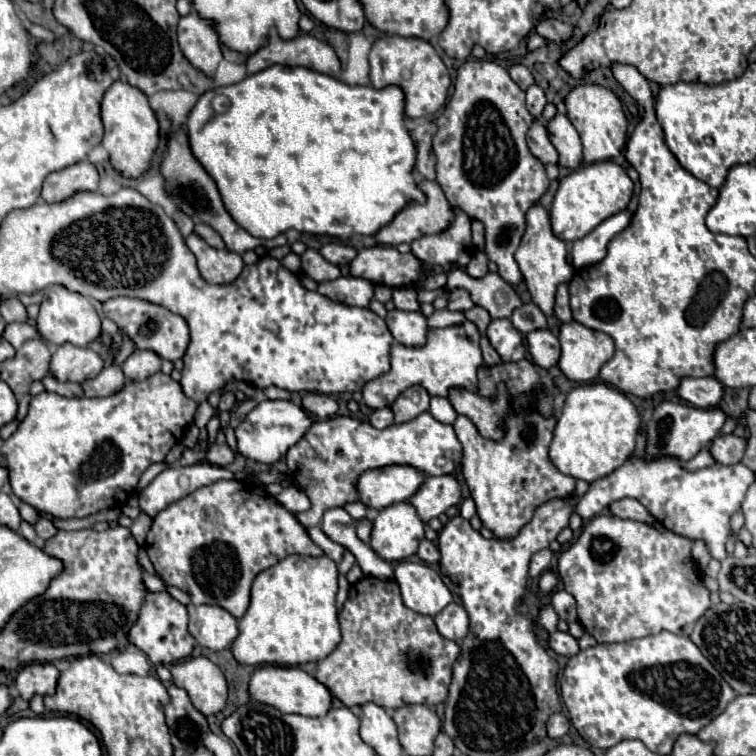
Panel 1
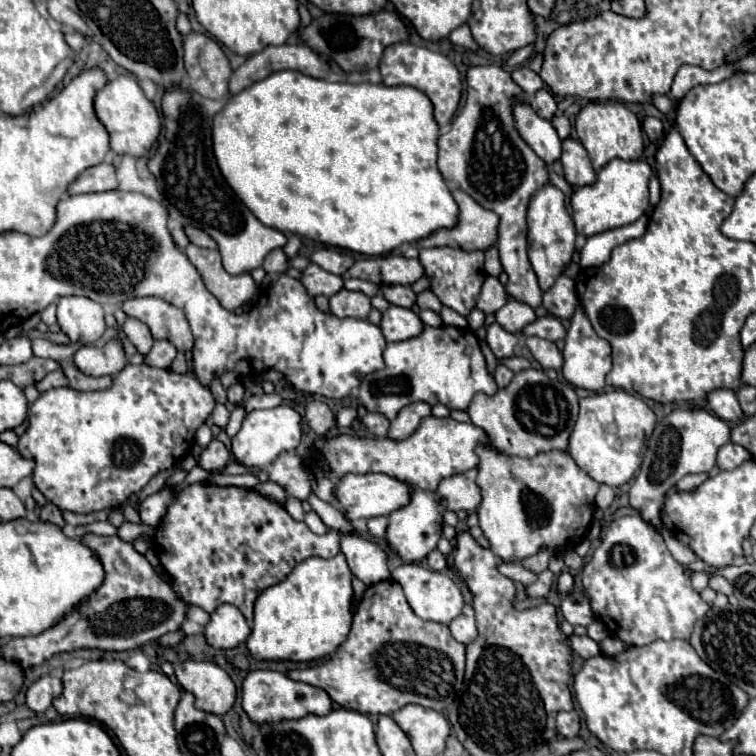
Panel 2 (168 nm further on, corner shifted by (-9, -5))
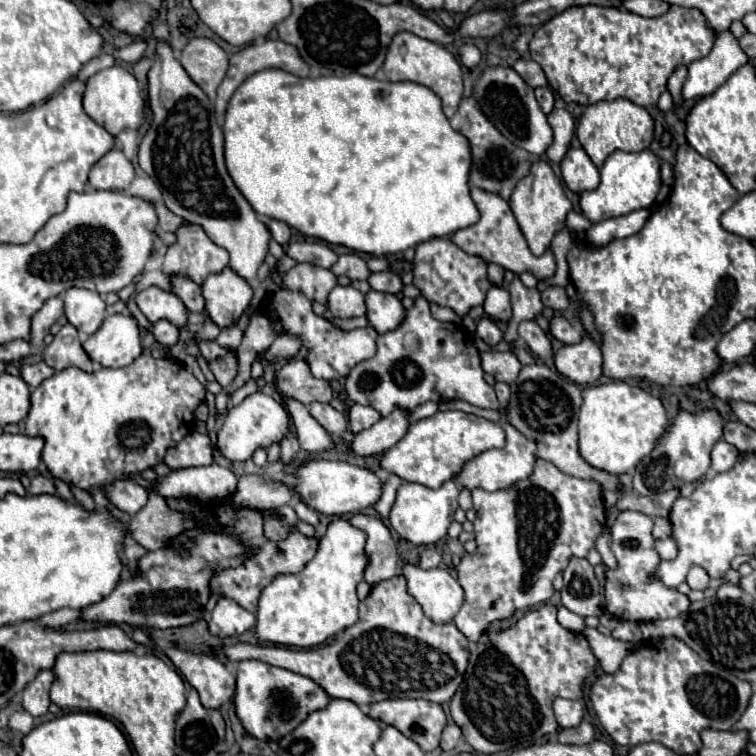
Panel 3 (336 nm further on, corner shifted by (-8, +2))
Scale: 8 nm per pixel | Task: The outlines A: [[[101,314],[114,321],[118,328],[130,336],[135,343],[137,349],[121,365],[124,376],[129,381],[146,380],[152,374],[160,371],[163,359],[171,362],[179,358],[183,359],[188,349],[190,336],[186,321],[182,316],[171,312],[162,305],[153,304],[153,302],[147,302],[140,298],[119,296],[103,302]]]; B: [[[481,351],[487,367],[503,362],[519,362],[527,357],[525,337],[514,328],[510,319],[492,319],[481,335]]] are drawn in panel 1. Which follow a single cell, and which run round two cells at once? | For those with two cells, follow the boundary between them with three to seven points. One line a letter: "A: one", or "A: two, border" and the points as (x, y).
A: two, border (137, 349), (151, 349), (162, 359)
B: two, border (485, 334), (491, 347), (502, 360)

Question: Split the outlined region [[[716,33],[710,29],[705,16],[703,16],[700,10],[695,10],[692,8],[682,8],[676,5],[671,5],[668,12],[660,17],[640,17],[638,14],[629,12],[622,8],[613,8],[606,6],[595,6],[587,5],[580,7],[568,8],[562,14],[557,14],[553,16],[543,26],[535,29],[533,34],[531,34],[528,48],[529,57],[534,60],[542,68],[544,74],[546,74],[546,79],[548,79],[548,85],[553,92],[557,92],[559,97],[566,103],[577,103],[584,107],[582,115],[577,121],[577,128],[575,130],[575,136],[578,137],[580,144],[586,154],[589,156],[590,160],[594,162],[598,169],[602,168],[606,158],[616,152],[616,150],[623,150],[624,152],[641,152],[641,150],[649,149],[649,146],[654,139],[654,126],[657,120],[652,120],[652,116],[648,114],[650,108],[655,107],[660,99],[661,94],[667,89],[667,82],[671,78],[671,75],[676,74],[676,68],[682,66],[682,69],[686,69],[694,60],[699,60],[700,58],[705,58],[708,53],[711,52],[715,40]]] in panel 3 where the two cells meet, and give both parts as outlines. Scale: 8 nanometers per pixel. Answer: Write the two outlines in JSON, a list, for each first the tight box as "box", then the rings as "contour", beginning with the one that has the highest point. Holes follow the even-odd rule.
[{"box":[529,5,716,107],"contour":[[[587,5],[568,8],[562,14],[553,16],[531,34],[529,57],[542,68],[548,85],[566,103],[577,103],[582,107],[597,102],[627,98],[634,104],[655,107],[661,94],[667,89],[671,75],[676,68],[686,69],[694,60],[705,58],[711,52],[716,33],[710,29],[700,10],[671,5],[660,17],[640,17],[622,8]]]},{"box":[575,98,657,169],"contour":[[[627,98],[597,102],[597,104],[584,107],[582,115],[576,120],[575,136],[578,137],[590,160],[600,169],[606,158],[616,150],[641,152],[641,150],[649,149],[654,139],[654,126],[657,120],[652,120],[648,112],[650,112],[649,108],[634,104]]]}]

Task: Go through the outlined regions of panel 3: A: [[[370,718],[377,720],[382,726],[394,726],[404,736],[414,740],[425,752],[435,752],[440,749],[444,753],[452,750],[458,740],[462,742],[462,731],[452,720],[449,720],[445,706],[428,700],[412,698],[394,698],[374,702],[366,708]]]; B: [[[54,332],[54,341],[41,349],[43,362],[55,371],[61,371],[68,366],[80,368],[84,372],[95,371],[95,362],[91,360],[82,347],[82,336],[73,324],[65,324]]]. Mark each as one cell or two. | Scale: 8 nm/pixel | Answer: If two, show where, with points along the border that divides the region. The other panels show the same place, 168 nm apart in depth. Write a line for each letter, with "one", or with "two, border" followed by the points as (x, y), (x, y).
A: two, border (448, 719), (440, 735), (439, 748)
B: one

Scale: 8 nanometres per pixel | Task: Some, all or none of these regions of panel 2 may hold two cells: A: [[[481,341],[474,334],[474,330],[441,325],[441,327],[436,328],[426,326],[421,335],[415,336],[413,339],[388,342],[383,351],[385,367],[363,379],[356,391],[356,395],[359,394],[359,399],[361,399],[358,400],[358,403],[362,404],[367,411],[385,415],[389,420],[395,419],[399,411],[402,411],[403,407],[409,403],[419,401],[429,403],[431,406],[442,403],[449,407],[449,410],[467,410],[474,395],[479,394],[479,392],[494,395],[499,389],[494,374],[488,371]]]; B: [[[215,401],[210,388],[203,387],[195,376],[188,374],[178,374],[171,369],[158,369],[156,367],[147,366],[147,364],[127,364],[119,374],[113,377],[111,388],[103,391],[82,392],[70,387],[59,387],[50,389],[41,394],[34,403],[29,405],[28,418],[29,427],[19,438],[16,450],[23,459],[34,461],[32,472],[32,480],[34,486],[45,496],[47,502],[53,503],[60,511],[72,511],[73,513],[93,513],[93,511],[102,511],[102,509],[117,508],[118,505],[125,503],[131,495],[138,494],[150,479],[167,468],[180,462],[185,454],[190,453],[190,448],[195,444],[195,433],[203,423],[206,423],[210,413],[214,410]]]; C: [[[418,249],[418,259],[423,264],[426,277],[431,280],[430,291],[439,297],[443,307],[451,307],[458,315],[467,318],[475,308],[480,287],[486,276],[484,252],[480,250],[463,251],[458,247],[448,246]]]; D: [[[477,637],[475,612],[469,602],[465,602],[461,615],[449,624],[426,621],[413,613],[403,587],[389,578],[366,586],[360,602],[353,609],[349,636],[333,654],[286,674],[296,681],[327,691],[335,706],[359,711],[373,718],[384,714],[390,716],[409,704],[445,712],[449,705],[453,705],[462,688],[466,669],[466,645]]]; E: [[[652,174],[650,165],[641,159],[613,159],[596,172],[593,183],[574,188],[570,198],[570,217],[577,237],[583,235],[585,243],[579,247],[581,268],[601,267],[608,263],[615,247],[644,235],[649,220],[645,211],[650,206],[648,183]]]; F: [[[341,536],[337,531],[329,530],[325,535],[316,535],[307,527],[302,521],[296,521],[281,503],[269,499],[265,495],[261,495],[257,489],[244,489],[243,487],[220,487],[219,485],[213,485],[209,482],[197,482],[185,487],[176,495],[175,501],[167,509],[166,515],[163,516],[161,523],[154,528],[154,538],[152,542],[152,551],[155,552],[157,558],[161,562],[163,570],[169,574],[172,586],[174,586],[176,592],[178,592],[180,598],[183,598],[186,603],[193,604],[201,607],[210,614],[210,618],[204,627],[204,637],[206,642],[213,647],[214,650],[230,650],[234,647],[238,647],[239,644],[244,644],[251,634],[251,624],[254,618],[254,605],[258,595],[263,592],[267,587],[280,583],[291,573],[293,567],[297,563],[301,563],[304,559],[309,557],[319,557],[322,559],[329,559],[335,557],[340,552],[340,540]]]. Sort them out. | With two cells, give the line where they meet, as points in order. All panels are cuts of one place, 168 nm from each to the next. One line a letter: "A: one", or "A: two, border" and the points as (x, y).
A: one
B: one
C: one
D: two, border (448, 624), (450, 633), (465, 645)
E: two, border (644, 214), (627, 224), (597, 232), (583, 239)
F: two, border (209, 613), (223, 603), (230, 603), (238, 609), (250, 625)

